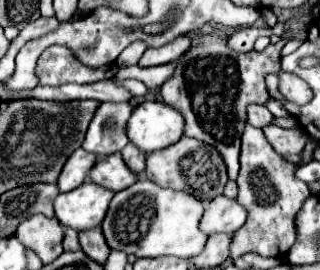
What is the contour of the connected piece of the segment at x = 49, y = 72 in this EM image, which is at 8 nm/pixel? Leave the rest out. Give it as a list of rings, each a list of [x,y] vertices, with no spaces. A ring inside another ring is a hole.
[[[53,45],[49,49],[43,51],[43,55],[37,61],[37,77],[41,85],[63,85],[67,83],[88,84],[95,83],[95,81],[103,81],[103,79],[111,79],[117,73],[117,63],[107,65],[107,67],[87,67],[83,65],[69,47],[61,47],[61,45]]]

